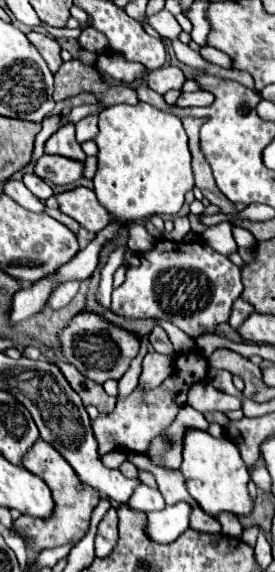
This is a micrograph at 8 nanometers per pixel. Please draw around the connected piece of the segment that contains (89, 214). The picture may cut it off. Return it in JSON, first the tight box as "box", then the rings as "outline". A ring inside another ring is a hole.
{"box":[55,186,111,232],"outline":[[[79,186],[75,190],[55,194],[55,198],[59,202],[59,210],[77,220],[89,232],[99,232],[111,220],[91,188]]]}

